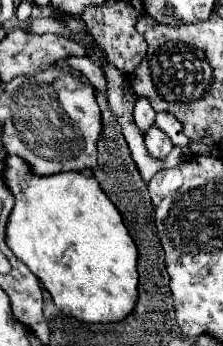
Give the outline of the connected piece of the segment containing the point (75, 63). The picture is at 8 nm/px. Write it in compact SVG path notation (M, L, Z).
M85 56L85 58L69 58L67 60L69 66L77 72L81 72L89 82L91 86L95 88L95 92L99 92L101 96L107 98L107 80L103 80L103 72Z

